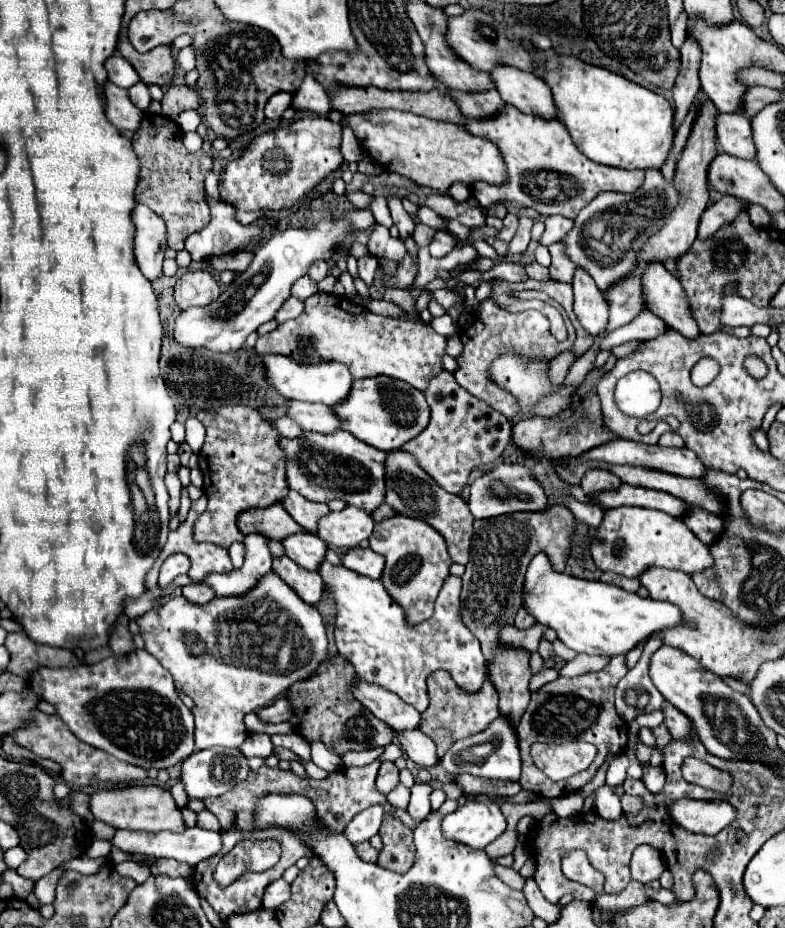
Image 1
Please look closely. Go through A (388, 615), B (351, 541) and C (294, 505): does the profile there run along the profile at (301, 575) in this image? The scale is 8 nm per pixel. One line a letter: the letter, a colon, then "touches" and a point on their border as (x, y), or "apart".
A: touches (323, 580)
B: apart
C: apart

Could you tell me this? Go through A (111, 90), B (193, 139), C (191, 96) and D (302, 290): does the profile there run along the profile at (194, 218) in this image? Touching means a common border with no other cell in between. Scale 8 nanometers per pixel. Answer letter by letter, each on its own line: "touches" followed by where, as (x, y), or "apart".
A: touches (140, 125)
B: touches (186, 148)
C: touches (167, 117)
D: apart

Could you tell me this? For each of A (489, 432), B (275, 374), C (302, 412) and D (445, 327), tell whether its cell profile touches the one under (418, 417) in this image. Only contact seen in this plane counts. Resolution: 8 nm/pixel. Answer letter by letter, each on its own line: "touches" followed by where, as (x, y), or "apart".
A: touches (426, 425)
B: touches (347, 398)
C: touches (337, 415)
D: apart

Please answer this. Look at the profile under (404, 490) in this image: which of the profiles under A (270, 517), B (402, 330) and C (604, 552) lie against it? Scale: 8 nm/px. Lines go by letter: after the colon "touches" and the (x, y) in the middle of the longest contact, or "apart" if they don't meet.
A: apart
B: apart
C: apart

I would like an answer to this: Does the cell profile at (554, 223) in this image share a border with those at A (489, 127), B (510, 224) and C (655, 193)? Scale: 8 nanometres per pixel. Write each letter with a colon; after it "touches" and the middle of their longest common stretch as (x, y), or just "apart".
A: touches (561, 215)
B: apart
C: touches (567, 232)

